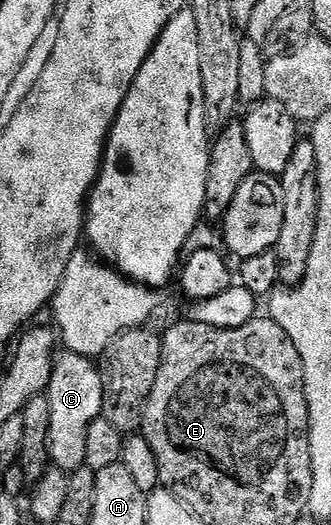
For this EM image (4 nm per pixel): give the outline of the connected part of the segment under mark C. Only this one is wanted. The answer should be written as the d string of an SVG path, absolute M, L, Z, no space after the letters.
M60 352L55 357L45 395L49 399L47 455L54 468L62 469L69 475L86 466L85 435L89 435L91 424L103 415L103 388L98 368L79 354Z

